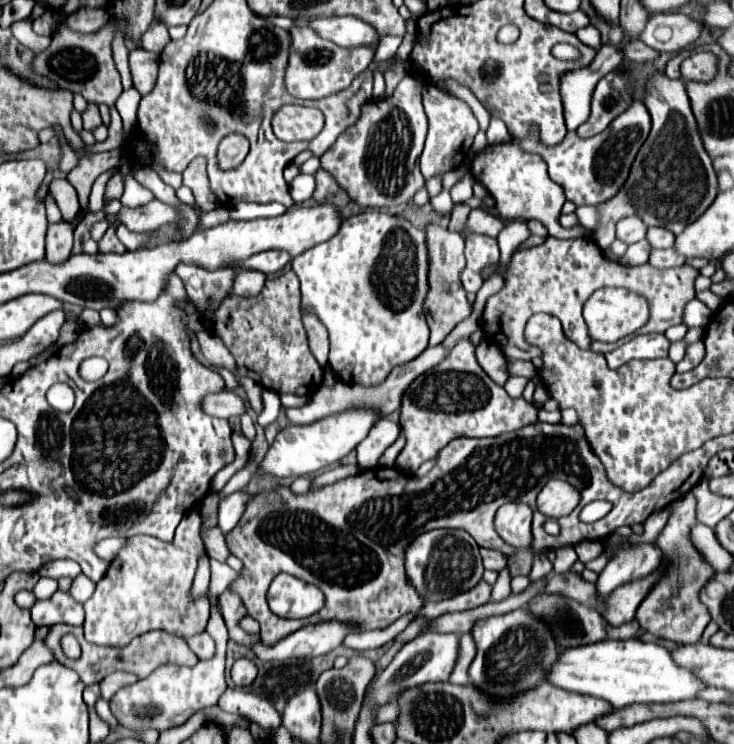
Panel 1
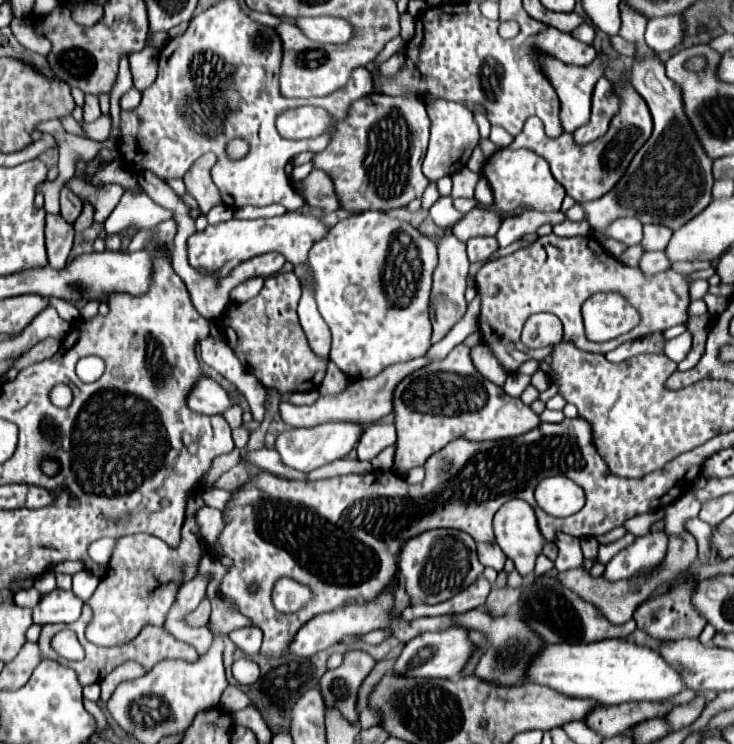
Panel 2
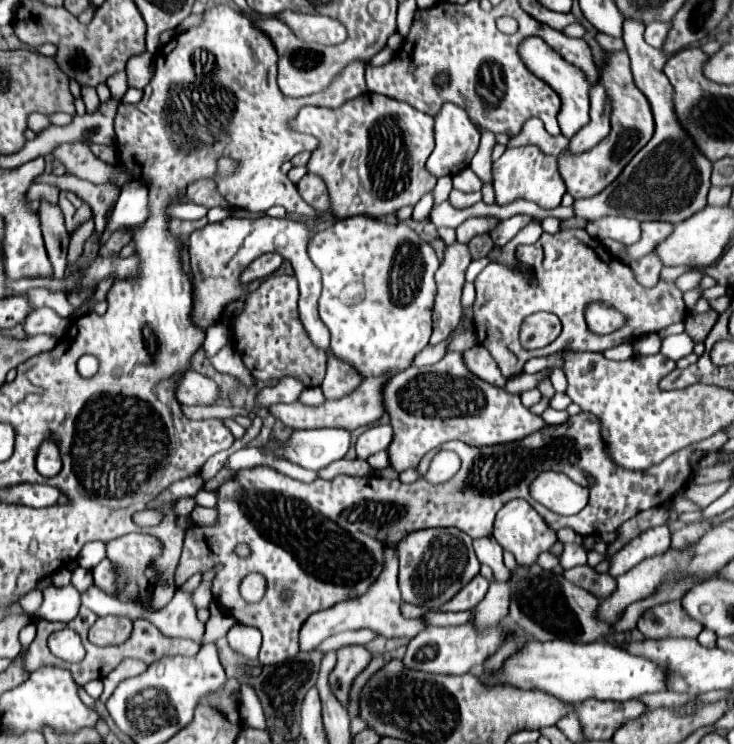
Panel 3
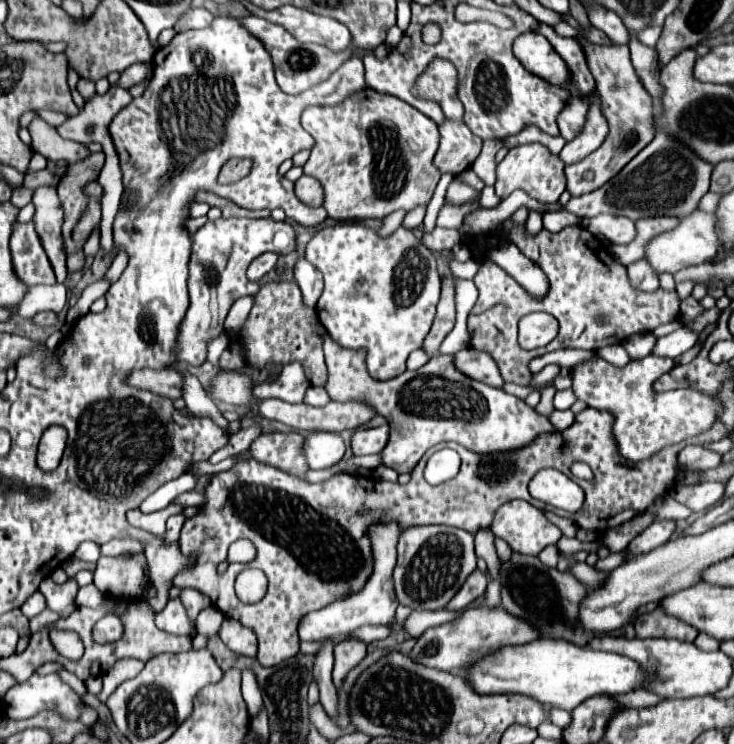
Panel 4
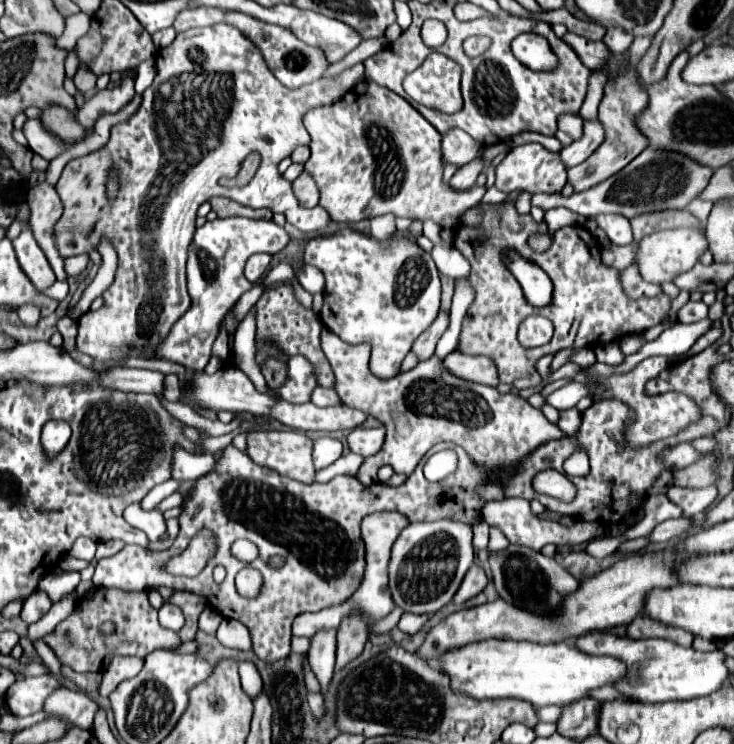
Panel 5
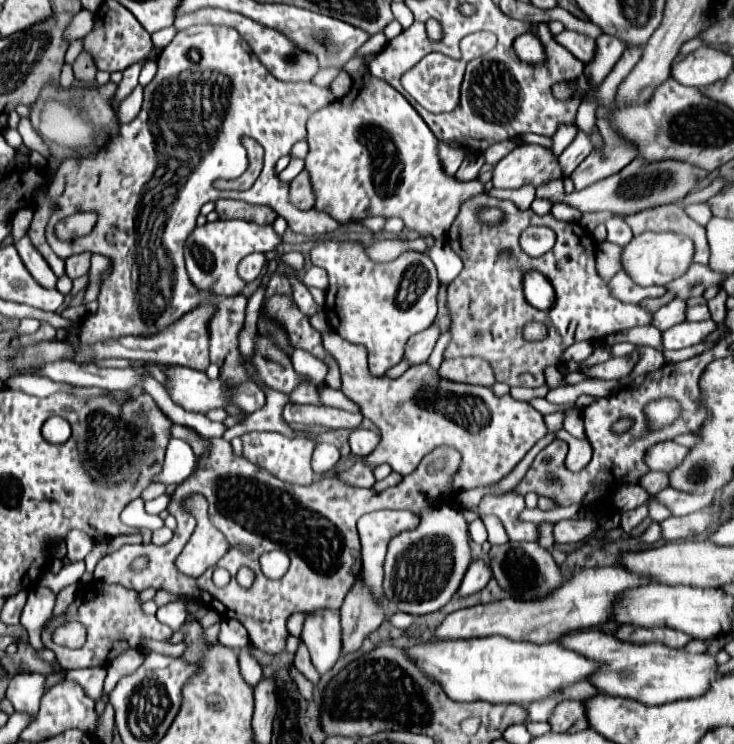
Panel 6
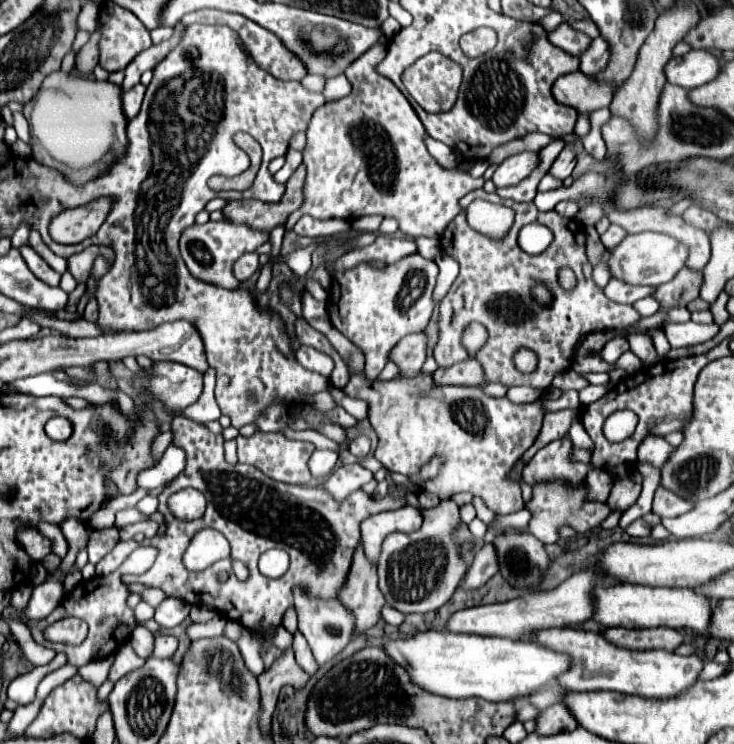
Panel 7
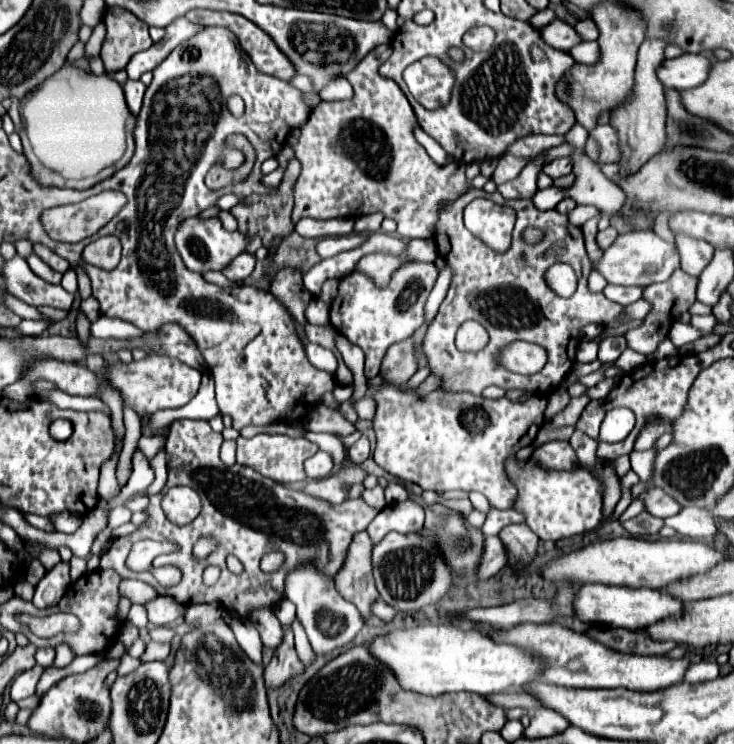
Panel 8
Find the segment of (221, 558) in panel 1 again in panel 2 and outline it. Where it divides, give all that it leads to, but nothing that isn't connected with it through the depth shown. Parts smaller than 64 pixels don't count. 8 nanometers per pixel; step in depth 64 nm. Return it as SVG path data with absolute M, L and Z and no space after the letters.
M200 508L196 512L196 522L200 526L200 534L208 546L208 550L214 554L214 556L220 556L220 550L218 550L218 538L220 538L220 532L224 528L224 522L222 522L222 514L220 510L216 508Z

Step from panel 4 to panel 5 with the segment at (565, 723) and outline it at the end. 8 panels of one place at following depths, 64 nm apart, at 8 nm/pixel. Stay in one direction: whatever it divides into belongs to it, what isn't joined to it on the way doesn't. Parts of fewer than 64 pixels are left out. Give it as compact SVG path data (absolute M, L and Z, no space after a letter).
M542 706L538 708L540 722L558 722L560 720L560 706Z

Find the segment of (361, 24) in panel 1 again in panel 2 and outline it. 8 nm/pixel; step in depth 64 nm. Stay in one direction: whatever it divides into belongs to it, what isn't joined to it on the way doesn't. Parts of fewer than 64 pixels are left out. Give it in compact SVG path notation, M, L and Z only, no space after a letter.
M318 16L318 18L298 18L296 26L304 30L304 34L312 40L324 44L346 44L354 36L354 28L350 22L332 16Z

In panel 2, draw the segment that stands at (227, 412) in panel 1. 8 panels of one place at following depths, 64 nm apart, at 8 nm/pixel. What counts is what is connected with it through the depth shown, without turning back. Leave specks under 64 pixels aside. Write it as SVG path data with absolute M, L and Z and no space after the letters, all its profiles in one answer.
M202 378L190 392L188 406L200 414L214 416L224 414L232 406L232 400L218 382L214 382L212 378Z

